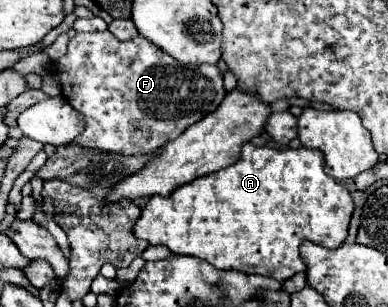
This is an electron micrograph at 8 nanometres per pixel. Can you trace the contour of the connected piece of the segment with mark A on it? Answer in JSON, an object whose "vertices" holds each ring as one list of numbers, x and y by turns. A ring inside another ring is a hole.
{"vertices":[[245,143,241,147,241,159,233,165,185,183,169,197,151,197,133,231,139,239,149,241,151,245,167,245,171,253,205,259,217,269,259,273,285,281,303,271,299,247,305,239,337,249,347,237,353,199,345,185,337,183,323,171,323,163,323,153,317,149,299,147,277,151]]}

